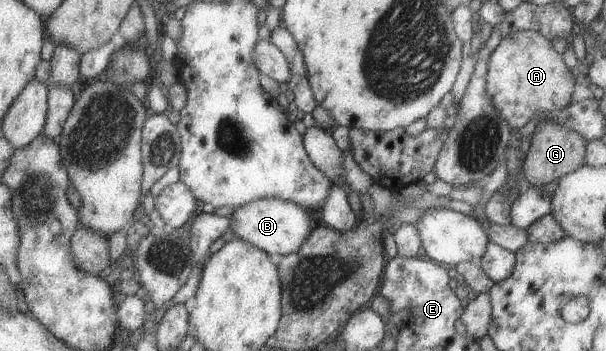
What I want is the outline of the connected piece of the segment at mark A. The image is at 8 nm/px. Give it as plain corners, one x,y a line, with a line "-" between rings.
522,31
505,37
490,54
486,74
486,97
494,109
504,118
507,126
513,132
518,132
537,114
561,110
570,104
573,87
577,78
573,78
560,54
557,54
551,42
535,31

